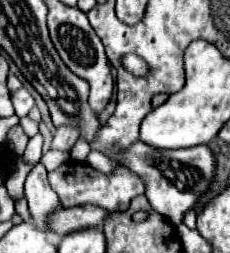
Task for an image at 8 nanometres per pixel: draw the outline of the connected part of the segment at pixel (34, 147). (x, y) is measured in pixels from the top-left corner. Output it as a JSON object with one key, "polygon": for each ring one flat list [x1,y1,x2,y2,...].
{"polygon":[[40,133,29,139,26,149,22,155,28,164,36,164,42,157,43,137]]}

